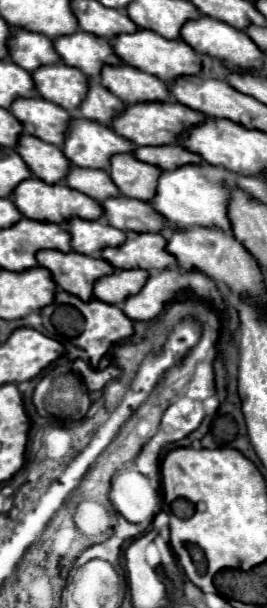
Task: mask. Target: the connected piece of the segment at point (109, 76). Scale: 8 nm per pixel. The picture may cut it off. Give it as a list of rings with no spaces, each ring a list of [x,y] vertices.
[[[104,66],[102,86],[116,94],[124,104],[132,102],[168,102],[170,86],[160,78],[132,66]]]

